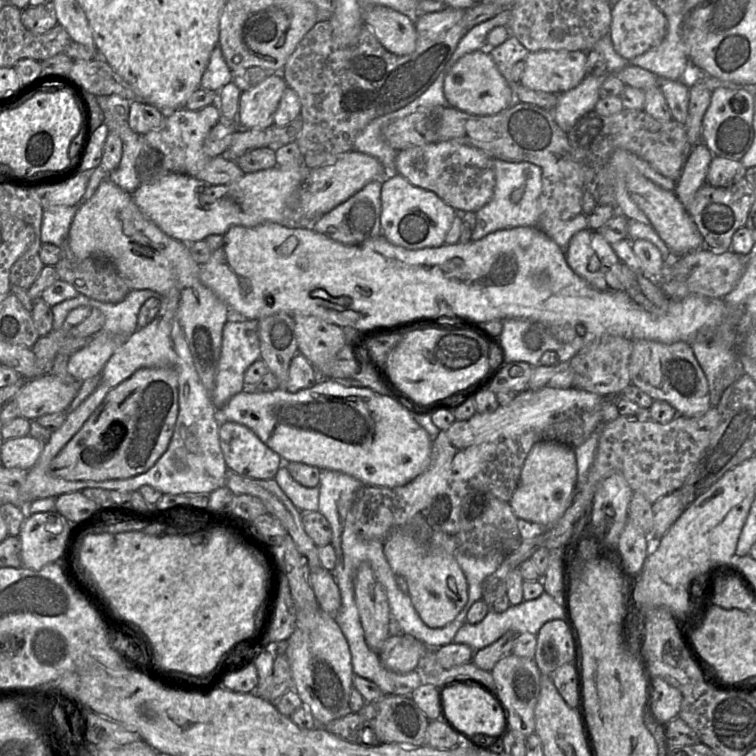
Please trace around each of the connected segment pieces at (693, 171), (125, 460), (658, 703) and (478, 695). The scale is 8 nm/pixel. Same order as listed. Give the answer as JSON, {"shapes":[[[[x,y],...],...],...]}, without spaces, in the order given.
{"shapes":[[[[699,142],[692,148],[674,189],[674,194],[686,210],[696,192],[706,183],[712,157],[712,153],[703,142]]],[[[140,368],[108,392],[81,429],[52,459],[52,476],[70,481],[127,479],[148,471],[167,450],[179,412],[178,375],[170,368]]],[[[660,677],[654,678],[653,685],[652,716],[658,722],[668,726],[668,723],[679,715],[682,694]]],[[[459,683],[446,689],[443,699],[446,715],[458,729],[475,736],[486,734],[493,738],[505,734],[507,723],[499,704],[479,687]]]]}

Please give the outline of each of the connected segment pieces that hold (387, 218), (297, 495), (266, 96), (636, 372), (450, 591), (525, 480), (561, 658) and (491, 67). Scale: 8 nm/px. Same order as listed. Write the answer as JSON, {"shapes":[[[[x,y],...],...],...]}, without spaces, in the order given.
{"shapes":[[[[398,173],[383,182],[381,203],[382,234],[391,243],[408,249],[442,246],[456,217],[456,210],[436,193],[413,185]]],[[[282,465],[274,477],[280,488],[302,513],[319,510],[320,486],[304,487],[296,482],[285,465]]],[[[269,73],[268,77],[255,87],[242,91],[236,122],[245,129],[265,129],[273,125],[274,115],[288,85],[281,73]]],[[[648,340],[633,342],[629,374],[633,385],[654,401],[662,400],[669,403],[678,415],[692,418],[712,407],[706,376],[689,342],[678,341],[672,344]]],[[[408,528],[393,529],[383,541],[383,551],[394,574],[406,580],[412,604],[428,627],[443,628],[457,617],[468,600],[468,583],[453,555],[429,552]]],[[[537,442],[530,450],[510,506],[519,519],[553,527],[572,503],[577,482],[574,448],[557,442]]],[[[569,620],[546,622],[537,633],[534,656],[541,675],[551,676],[562,665],[573,663],[574,658],[574,630]]],[[[487,48],[462,56],[448,71],[444,94],[455,108],[474,115],[494,115],[512,106],[513,85],[501,75]]]]}

